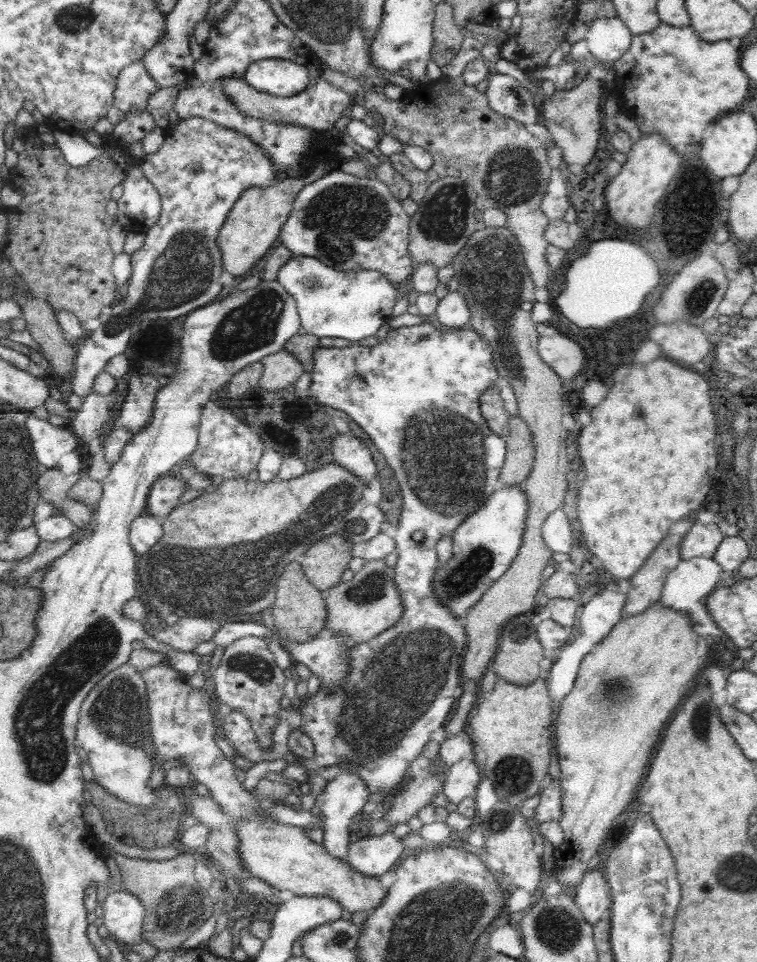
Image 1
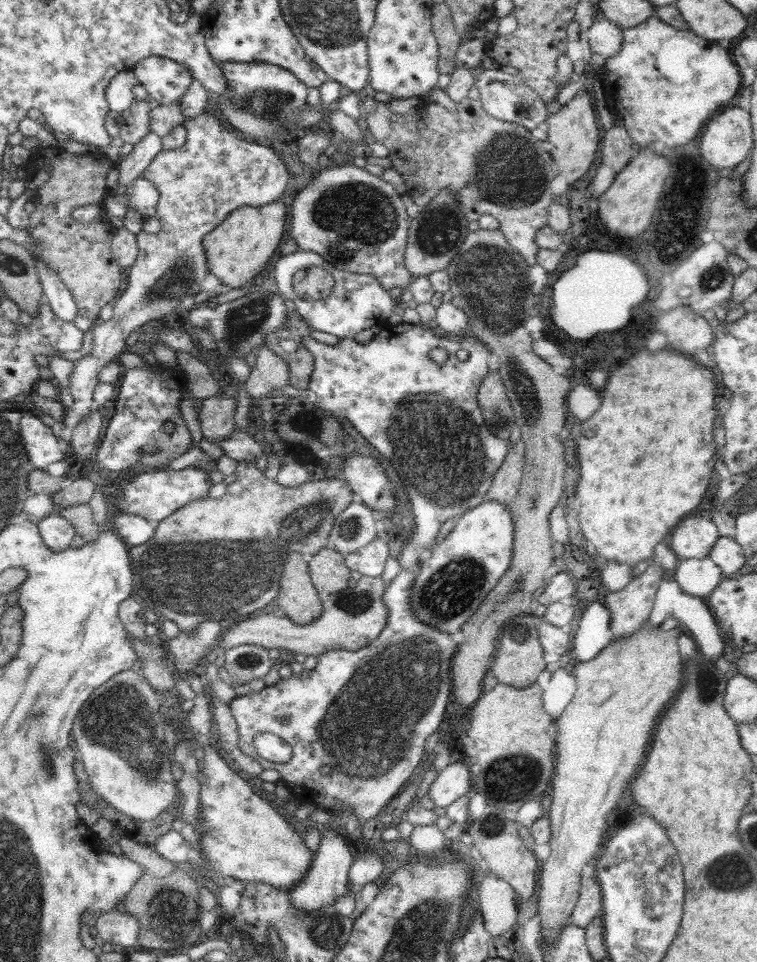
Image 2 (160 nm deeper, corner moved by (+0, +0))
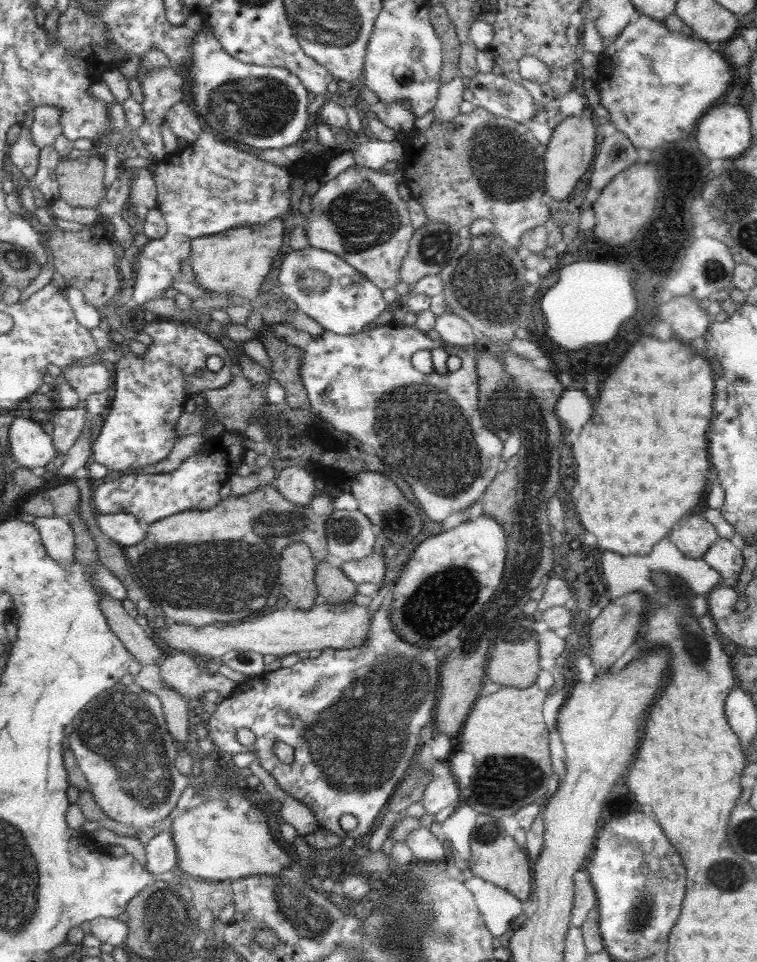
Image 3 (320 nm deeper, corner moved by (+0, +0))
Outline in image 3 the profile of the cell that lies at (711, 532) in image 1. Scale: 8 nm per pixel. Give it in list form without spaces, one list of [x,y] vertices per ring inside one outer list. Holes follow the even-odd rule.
[[[687,515],[669,532],[668,537],[684,556],[700,559],[719,536],[713,524],[698,516]]]

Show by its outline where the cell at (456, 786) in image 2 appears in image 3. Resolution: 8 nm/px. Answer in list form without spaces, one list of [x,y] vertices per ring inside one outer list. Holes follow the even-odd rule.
[[[450,772],[444,777],[433,777],[425,788],[422,804],[426,813],[438,814],[444,808],[461,799],[461,790],[455,776]]]

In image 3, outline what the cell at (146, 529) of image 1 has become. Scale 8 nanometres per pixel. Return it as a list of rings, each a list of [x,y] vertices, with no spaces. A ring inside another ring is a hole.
[[[124,511],[116,514],[97,514],[96,517],[98,528],[103,534],[124,548],[142,542],[147,533],[141,521]]]

